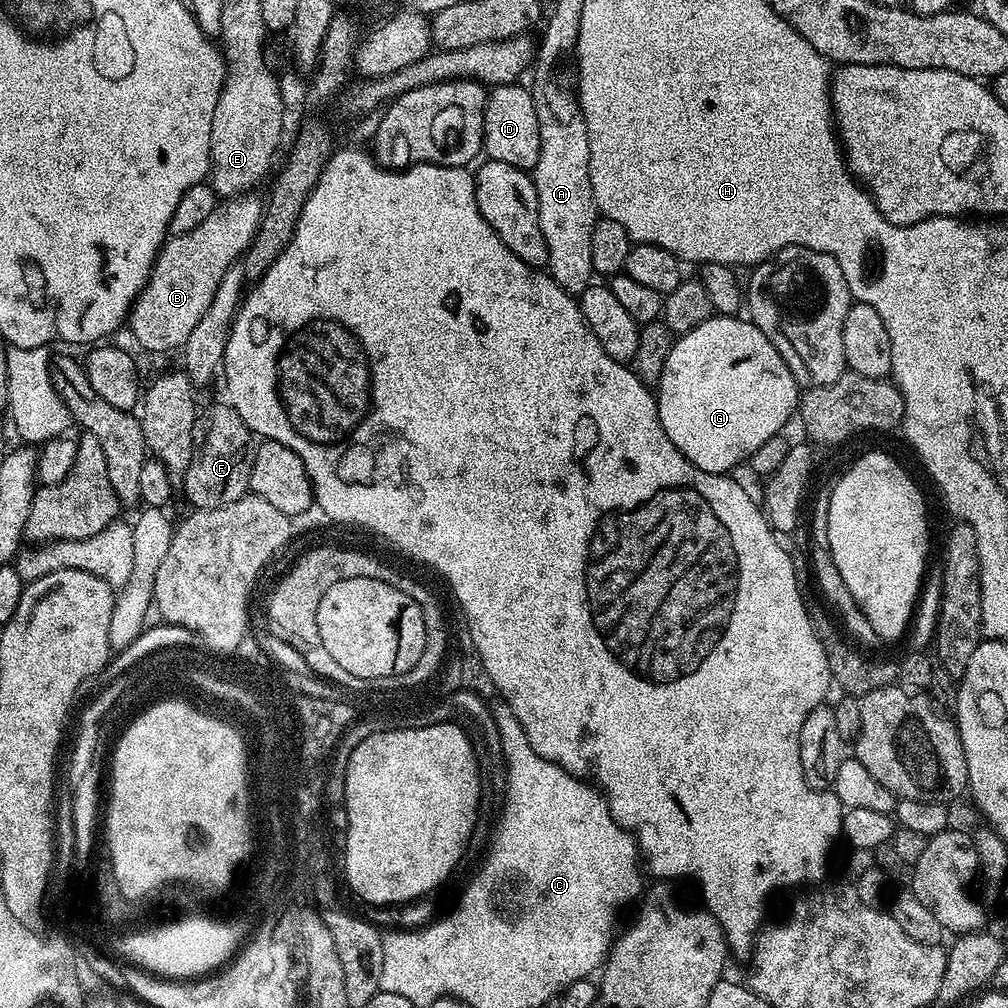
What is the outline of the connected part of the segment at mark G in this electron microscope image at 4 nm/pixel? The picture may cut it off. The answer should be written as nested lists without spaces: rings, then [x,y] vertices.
[[[714,314],[702,326],[677,335],[666,358],[662,378],[655,389],[656,413],[662,430],[674,442],[674,446],[698,470],[731,473],[732,468],[745,463],[762,442],[781,435],[788,419],[794,416],[802,395],[790,366],[778,354],[778,350],[747,318]]]

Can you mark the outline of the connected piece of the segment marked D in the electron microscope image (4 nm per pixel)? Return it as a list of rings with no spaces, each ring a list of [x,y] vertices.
[[[523,83],[501,84],[488,92],[488,105],[484,107],[483,155],[490,160],[506,162],[515,168],[531,170],[538,162],[538,114],[534,110],[532,93]]]

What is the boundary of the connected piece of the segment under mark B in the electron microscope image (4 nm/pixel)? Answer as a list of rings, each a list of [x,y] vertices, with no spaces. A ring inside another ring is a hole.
[[[256,194],[234,196],[217,203],[214,214],[210,214],[210,218],[206,218],[198,230],[190,230],[190,234],[169,235],[165,239],[160,255],[152,263],[148,281],[132,302],[132,311],[128,313],[126,321],[127,327],[132,327],[133,338],[146,351],[172,352],[175,348],[176,351],[183,349],[186,338],[190,338],[190,330],[194,330],[202,314],[206,314],[206,306],[210,306],[214,290],[218,290],[218,282],[222,282],[222,274],[226,274],[229,266],[237,263],[251,245],[263,212],[261,197],[256,197]]]

